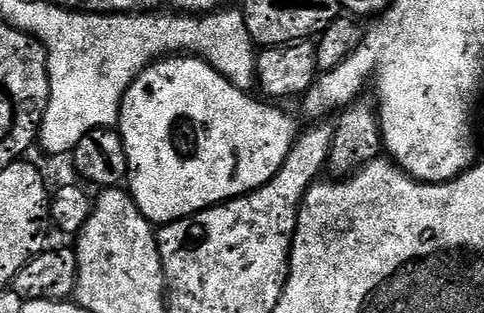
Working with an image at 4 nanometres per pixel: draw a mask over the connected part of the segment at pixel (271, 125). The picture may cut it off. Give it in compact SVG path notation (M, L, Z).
M188 54L160 59L150 67L145 67L136 77L136 81L132 81L132 85L122 98L122 108L118 114L116 130L122 137L122 144L126 150L126 160L130 166L128 190L131 197L136 201L140 213L144 213L144 217L150 220L151 224L165 225L174 223L178 219L195 215L197 211L215 207L218 203L226 203L229 199L235 199L248 194L249 191L260 189L265 183L272 181L272 177L276 177L276 173L284 165L295 139L300 134L300 127L294 124L294 119L288 112L281 111L278 108L281 106L271 105L261 98L258 98L259 100L253 99L254 97L253 94L232 85L232 81L228 81L220 72L212 69L212 65L208 65L204 60Z

